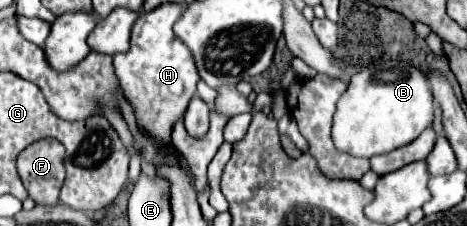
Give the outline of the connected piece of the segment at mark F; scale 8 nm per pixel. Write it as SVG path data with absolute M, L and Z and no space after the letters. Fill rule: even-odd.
M43 139L37 141L33 145L29 145L17 159L17 169L19 175L23 179L23 185L29 193L29 197L33 197L35 205L45 205L45 207L53 207L59 203L59 189L63 185L63 147L57 139Z

